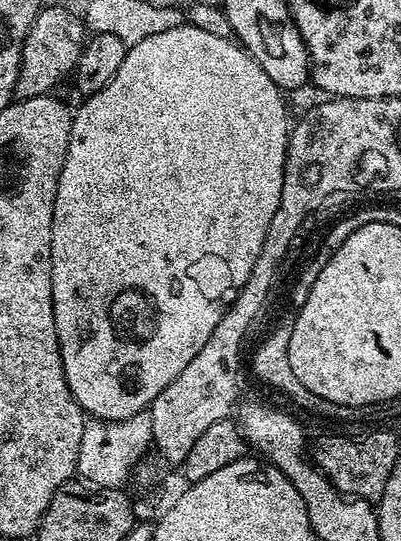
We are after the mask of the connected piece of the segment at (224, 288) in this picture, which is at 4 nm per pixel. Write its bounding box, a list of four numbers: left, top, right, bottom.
[51,22,291,421]

